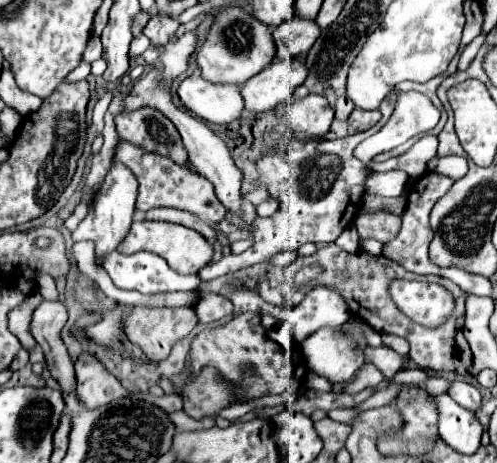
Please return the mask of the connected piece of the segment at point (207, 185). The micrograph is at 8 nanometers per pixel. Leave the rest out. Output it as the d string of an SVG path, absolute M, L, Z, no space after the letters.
M119 141L113 159L127 165L135 173L135 177L139 181L139 195L137 195L137 209L139 211L149 211L153 207L175 207L175 209L195 213L207 223L223 221L225 207L217 199L211 181L207 181L203 175L173 163L169 157L163 157L159 153L149 153L133 143L127 143L127 141Z

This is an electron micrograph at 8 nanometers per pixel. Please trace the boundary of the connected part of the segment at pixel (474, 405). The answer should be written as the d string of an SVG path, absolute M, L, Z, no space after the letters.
M453 381L447 393L449 393L461 407L465 407L465 409L477 411L479 405L481 405L481 393L479 393L479 389L477 389L473 383Z

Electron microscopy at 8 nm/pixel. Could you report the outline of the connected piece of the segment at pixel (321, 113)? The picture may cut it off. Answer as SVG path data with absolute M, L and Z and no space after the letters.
M311 93L305 99L291 103L287 121L291 133L299 133L309 139L321 139L329 133L333 109L325 97Z

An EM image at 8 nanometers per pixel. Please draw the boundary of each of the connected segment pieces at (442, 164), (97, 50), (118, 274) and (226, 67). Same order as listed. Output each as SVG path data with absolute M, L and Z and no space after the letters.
M449 155L449 157L433 157L427 165L427 171L435 171L441 175L447 175L451 179L461 179L467 173L467 159L465 157L457 157L457 155Z
M93 35L91 41L89 41L89 45L87 45L87 49L85 49L85 53L83 53L83 59L91 63L91 61L95 61L99 57L101 57L101 39Z
M115 251L105 257L103 269L109 273L109 277L113 279L113 283L119 289L139 291L143 295L155 295L155 293L167 293L167 291L195 291L201 283L201 279L197 275L181 275L181 273L173 271L163 257L159 257L155 253L145 253L145 251L133 253L133 255L123 255L123 253Z
M237 5L223 7L223 11L215 15L215 23L207 33L203 47L197 51L197 65L201 69L201 75L211 83L243 85L253 75L263 71L273 59L275 45L269 35L269 29L261 21L257 21L249 11Z

